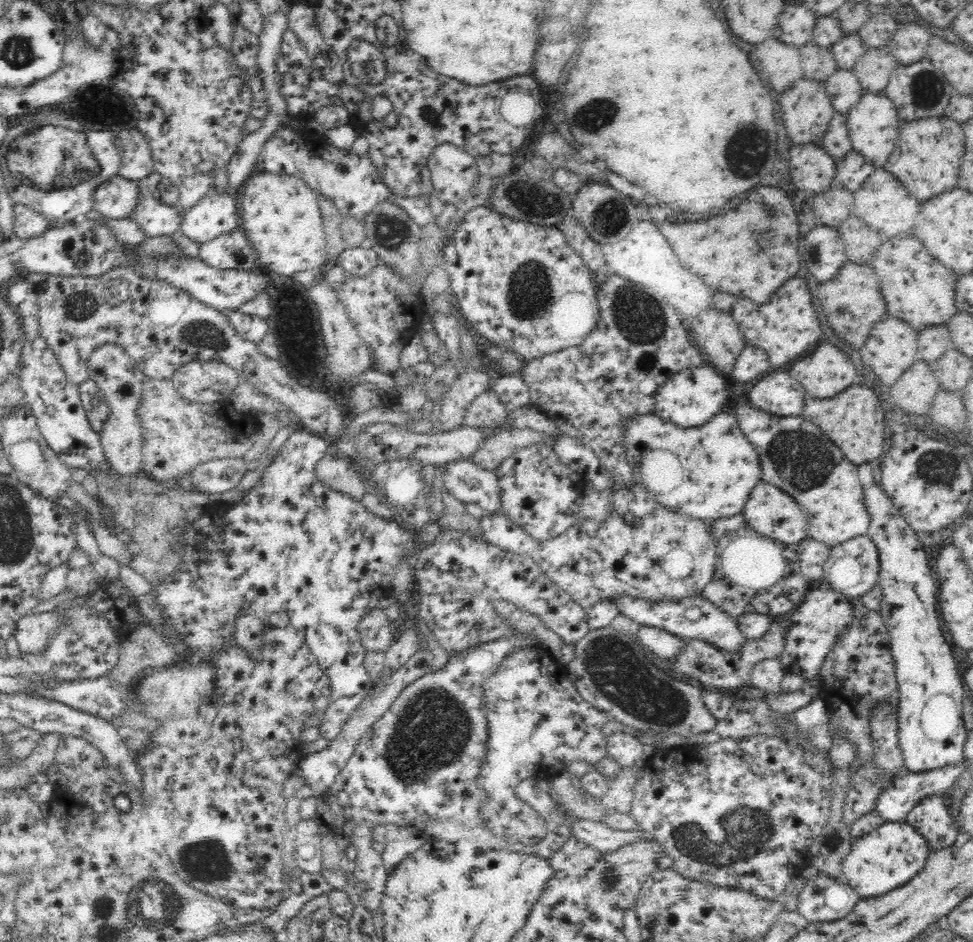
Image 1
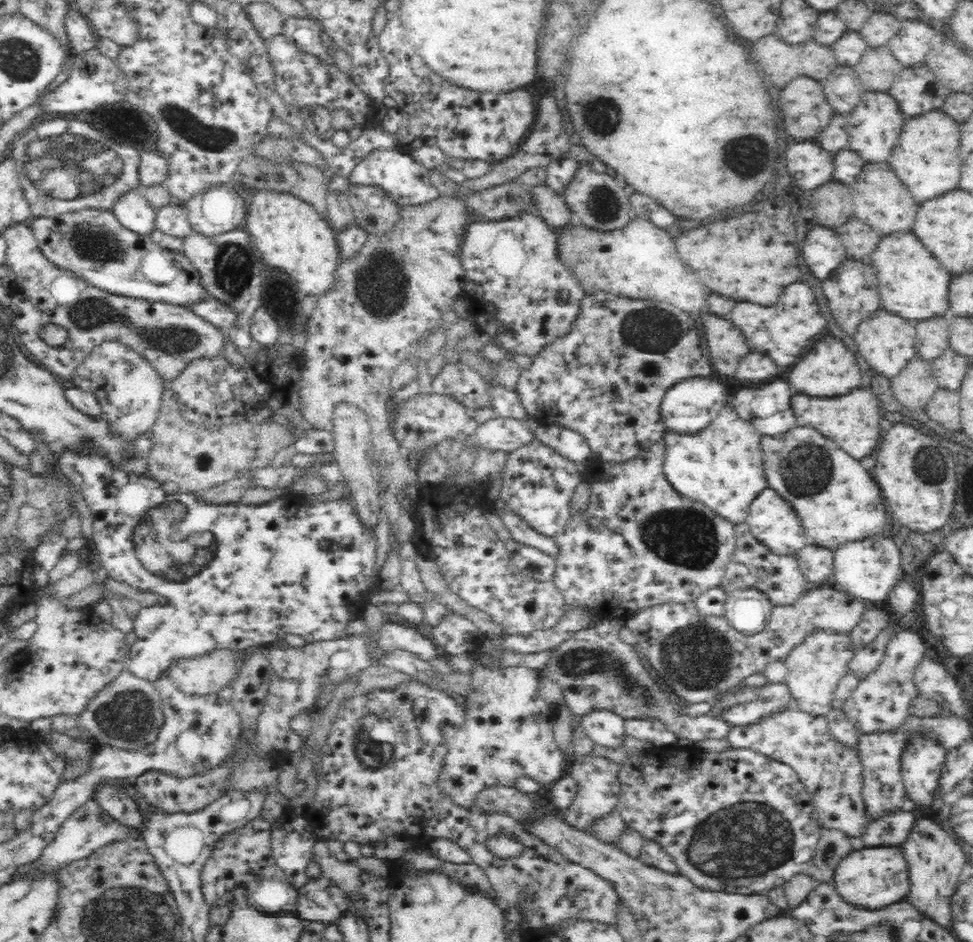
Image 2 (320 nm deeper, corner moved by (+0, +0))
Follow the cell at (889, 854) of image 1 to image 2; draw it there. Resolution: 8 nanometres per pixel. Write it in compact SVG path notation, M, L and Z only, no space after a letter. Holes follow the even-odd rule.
M859 844L848 856L840 860L832 881L846 901L866 908L871 914L879 913L884 907L905 900L911 884L903 845L866 847Z

